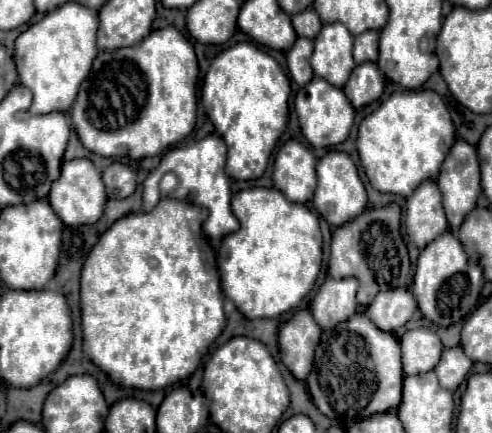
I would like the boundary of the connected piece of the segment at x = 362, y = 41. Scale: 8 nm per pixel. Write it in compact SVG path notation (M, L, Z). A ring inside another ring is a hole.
M365 31L355 37L353 47L353 59L355 63L367 63L377 61L379 57L379 33L377 31Z

